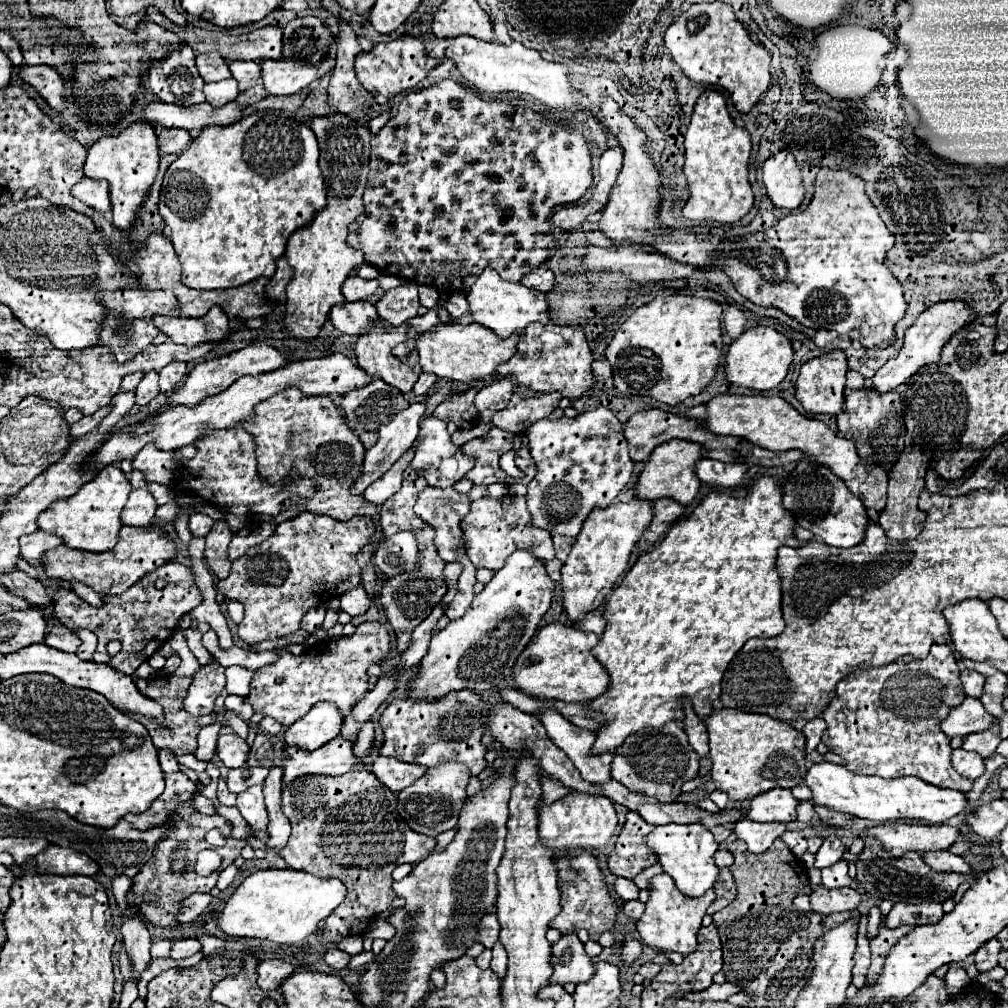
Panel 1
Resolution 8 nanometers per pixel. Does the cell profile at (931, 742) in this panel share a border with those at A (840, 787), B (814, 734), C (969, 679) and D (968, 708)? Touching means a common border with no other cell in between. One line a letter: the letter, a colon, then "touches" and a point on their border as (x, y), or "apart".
A: touches (905, 776)
B: touches (825, 728)
C: touches (961, 682)
D: touches (947, 715)

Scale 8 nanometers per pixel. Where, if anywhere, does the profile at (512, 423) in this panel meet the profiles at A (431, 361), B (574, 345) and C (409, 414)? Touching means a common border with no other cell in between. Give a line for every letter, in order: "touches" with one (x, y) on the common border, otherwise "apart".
A: apart
B: touches (548, 392)
C: apart

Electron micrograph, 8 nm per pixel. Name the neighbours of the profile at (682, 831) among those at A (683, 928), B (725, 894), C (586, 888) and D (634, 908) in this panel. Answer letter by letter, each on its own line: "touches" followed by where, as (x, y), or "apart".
A: touches (681, 891)
B: touches (716, 879)
C: apart
D: apart

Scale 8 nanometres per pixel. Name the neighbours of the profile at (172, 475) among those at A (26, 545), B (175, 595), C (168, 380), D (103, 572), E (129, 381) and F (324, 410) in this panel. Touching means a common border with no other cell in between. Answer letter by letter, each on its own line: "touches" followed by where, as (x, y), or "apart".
A: apart
B: apart
C: apart
D: apart
E: apart
F: touches (286, 475)

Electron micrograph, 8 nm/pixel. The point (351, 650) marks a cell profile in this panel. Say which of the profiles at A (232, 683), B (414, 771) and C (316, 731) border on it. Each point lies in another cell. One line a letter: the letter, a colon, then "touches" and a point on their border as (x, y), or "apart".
A: touches (250, 684)
B: apart
C: touches (313, 706)

